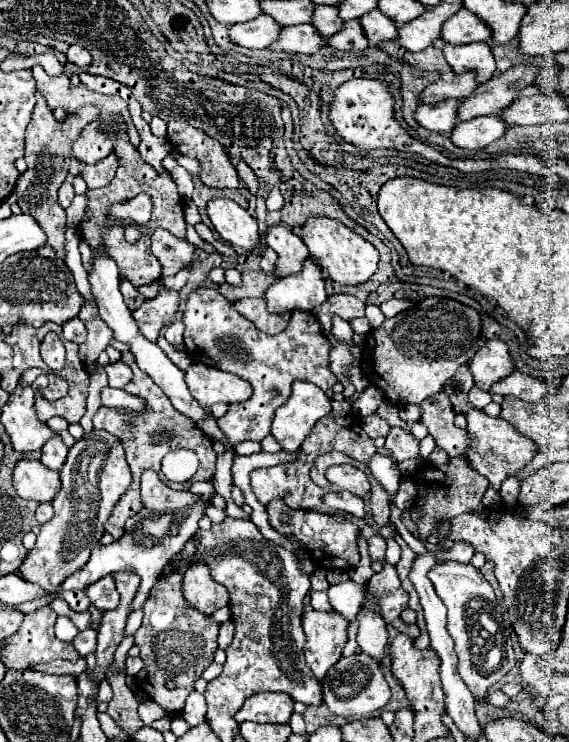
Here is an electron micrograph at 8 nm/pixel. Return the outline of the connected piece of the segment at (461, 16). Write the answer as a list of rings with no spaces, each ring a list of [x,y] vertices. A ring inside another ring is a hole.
[[[466,8],[448,18],[448,22],[442,26],[442,40],[450,44],[488,42],[490,38],[492,38],[490,26]]]

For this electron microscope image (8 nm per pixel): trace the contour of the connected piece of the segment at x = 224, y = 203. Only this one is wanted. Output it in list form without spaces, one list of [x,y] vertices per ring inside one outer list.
[[[216,198],[208,202],[206,212],[222,240],[248,252],[260,248],[262,234],[258,230],[258,222],[248,214],[246,208],[238,206],[234,200]]]

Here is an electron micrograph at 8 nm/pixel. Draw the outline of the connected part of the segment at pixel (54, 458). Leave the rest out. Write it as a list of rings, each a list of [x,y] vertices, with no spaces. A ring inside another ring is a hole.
[[[52,438],[50,442],[46,442],[46,444],[44,444],[40,462],[42,462],[46,468],[60,470],[60,466],[64,464],[66,452],[68,452],[68,448],[62,444],[62,440],[60,440],[60,438]]]

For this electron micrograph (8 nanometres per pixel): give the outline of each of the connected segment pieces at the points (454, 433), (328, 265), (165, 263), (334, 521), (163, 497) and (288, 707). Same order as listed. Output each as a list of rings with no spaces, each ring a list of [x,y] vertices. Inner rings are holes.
[[[444,392],[434,394],[432,398],[426,398],[422,404],[422,424],[426,424],[428,434],[434,436],[436,446],[446,450],[450,458],[468,458],[472,440],[468,436],[468,430],[462,430],[454,424],[454,406],[450,402],[450,396]]]
[[[310,216],[302,226],[302,240],[308,246],[310,256],[318,260],[320,268],[324,268],[326,276],[332,278],[334,282],[360,284],[366,282],[376,272],[380,260],[378,250],[368,240],[364,240],[360,234],[356,234],[352,228],[344,226],[338,220],[332,220],[328,216]]]
[[[156,228],[152,234],[152,254],[162,264],[162,276],[174,276],[180,268],[192,262],[194,244],[184,238],[176,238],[164,228]]]
[[[270,502],[266,510],[268,510],[268,520],[272,528],[280,534],[294,534],[298,540],[302,540],[320,568],[350,568],[360,560],[360,554],[358,554],[360,530],[350,520],[336,514],[318,512],[318,510],[292,510],[284,506],[284,502]],[[282,516],[288,516],[288,522],[282,522]]]
[[[148,470],[142,474],[142,504],[150,510],[182,510],[200,504],[202,496],[192,492],[176,492],[160,482],[158,474]]]
[[[258,692],[258,694],[252,694],[244,700],[242,708],[236,712],[236,722],[258,722],[258,724],[266,724],[266,722],[272,722],[272,724],[286,724],[290,720],[294,712],[294,700],[288,696],[288,694],[282,694],[282,692]]]

